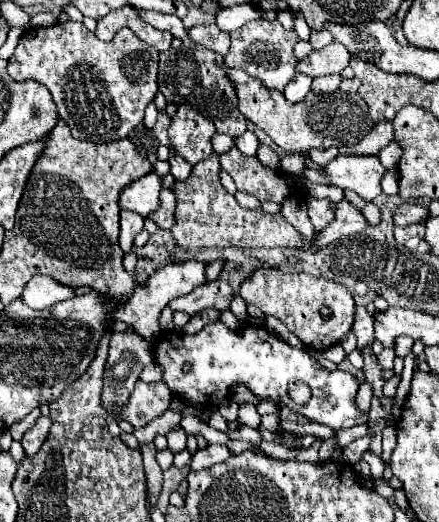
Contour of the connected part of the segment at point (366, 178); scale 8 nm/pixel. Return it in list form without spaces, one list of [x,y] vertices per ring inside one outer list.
[[[338,154],[324,168],[314,170],[316,182],[338,186],[342,190],[354,190],[364,200],[376,198],[376,186],[380,186],[386,168],[380,164],[378,156],[344,156]]]

